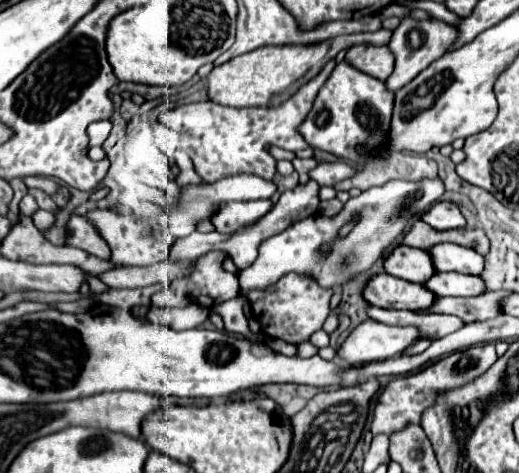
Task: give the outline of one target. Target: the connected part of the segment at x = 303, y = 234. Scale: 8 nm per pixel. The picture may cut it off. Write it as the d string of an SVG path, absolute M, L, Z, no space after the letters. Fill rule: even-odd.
M441 179L411 181L387 181L381 187L371 187L359 197L349 199L343 209L327 217L323 213L309 215L301 221L291 223L285 231L267 237L259 245L259 255L253 265L239 271L241 293L251 289L265 289L277 283L287 273L297 273L315 279L321 287L343 287L357 275L369 271L377 259L383 257L385 249L403 235L407 223L433 207L433 203L443 195ZM353 223L353 229L341 237L341 227Z

